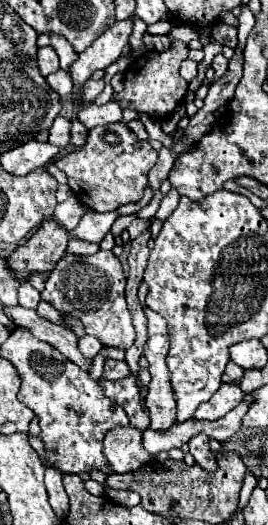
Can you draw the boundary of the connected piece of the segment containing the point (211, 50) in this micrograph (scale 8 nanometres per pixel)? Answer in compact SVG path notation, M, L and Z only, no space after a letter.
M210 40L206 46L204 46L204 60L198 64L198 76L200 78L204 78L204 70L206 70L206 66L210 66L210 62L212 62L212 58L216 56L216 54L220 54L222 52L222 44L220 42L214 42L214 40Z

